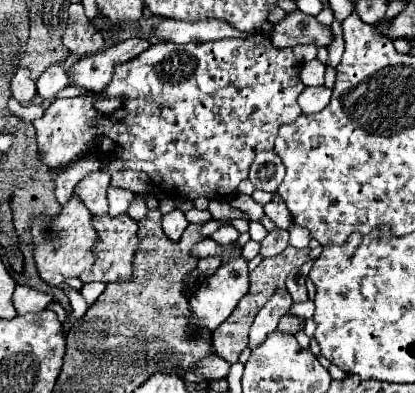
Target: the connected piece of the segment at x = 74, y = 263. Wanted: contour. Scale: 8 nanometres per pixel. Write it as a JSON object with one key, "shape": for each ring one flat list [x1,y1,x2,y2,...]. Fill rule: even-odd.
{"shape":[[74,193,56,217,46,219,42,233,36,233,36,221,34,221,34,225,30,227,30,235,32,235,34,261,36,261,38,275,42,281,46,281,52,287,68,289,64,281,68,277,80,277,80,273,84,269,90,269,96,261,92,253,92,245,98,241,98,233,92,227,92,215,88,213,86,205,82,205,82,201,74,197],[44,237,46,237,46,245,44,245]]}

